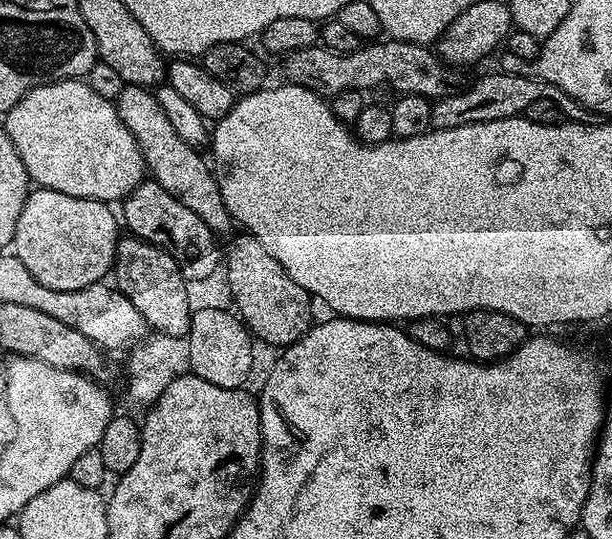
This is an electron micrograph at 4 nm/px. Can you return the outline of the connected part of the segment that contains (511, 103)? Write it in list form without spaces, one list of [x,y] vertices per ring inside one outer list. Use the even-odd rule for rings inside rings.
[[[501,71],[486,73],[478,77],[474,82],[467,84],[456,93],[449,93],[446,97],[437,98],[430,107],[430,124],[436,129],[447,129],[448,127],[460,127],[468,123],[480,123],[481,121],[495,121],[496,119],[508,119],[509,117],[521,117],[525,114],[535,99],[552,99],[556,103],[559,114],[567,122],[579,125],[589,125],[592,121],[591,110],[587,109],[576,99],[569,97],[560,87],[550,85],[547,81],[531,75],[512,75]]]

